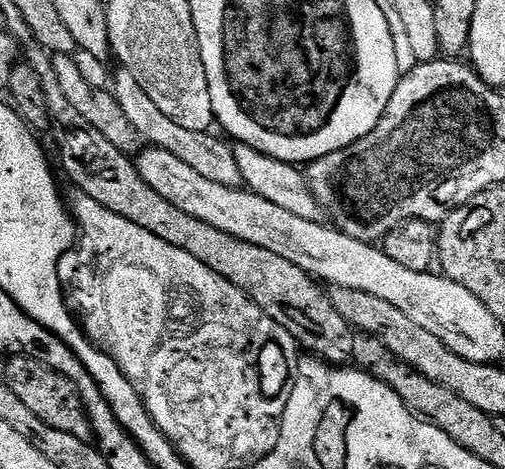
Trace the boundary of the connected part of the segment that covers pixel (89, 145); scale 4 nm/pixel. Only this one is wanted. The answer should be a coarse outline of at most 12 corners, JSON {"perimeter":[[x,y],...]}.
{"perimeter":[[44,84],[62,166],[109,211],[236,284],[307,355],[353,359],[355,331],[317,278],[168,204]]}

